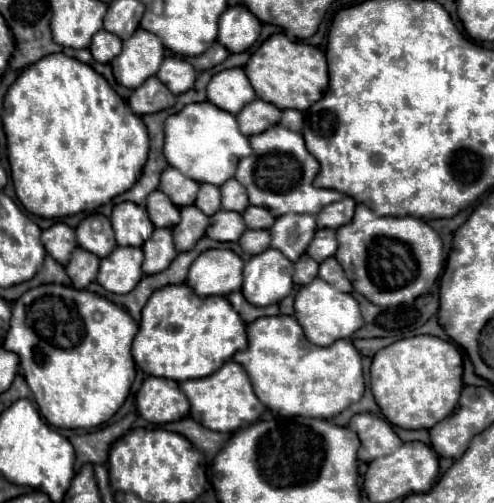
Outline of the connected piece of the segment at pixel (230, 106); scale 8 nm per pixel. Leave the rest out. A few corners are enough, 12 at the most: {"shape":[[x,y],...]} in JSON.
{"shape":[[241,67],[213,75],[207,101],[237,115],[257,95]]}

